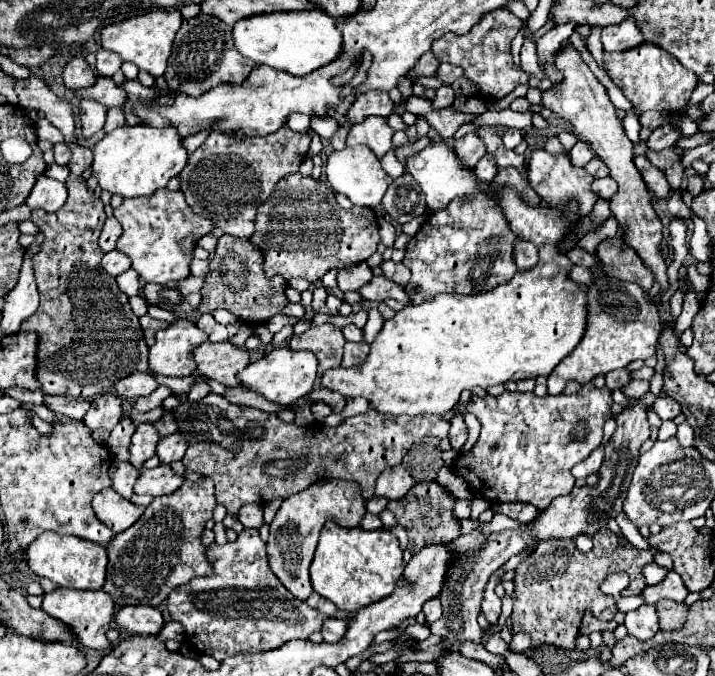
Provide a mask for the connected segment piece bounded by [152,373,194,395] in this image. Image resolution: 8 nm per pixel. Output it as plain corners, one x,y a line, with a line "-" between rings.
152,373
154,377
156,377
156,381
160,383
160,385
166,385
166,387
170,387
174,393
188,393
190,391
190,387
192,387
192,383
194,383
194,377
190,375
190,377
184,377
184,379
178,379
178,377
158,377
156,373

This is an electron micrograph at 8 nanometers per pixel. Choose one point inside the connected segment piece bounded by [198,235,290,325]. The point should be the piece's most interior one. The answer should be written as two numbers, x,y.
253,299

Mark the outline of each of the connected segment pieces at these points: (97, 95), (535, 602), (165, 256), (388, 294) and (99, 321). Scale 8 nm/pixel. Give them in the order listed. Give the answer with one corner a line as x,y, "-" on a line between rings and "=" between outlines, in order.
96,77
96,83
90,85
90,89
76,89
74,95
78,99
92,99
106,107
124,105
126,93
122,87
118,87
110,77
=
602,527
592,541
594,547
588,553
580,553
574,541
542,541
516,567
512,633
528,633
532,637
530,649
544,643
560,649
574,649
584,613
592,613
600,621
614,619
614,599
600,591
600,583
606,575
626,573
630,577
630,585
622,591
622,595
638,595
646,587
642,569
654,561
654,549
640,551
630,543
620,549
618,537
608,527
=
158,189
154,197
134,197
134,199
124,199
124,203
114,209
114,217
122,225
122,235
118,239
116,249
124,255
130,257
132,269
140,273
140,277
146,283
168,283
168,281
180,281
190,275
190,261
192,261
192,249
200,237
210,233
212,223
200,215
196,215
188,205
186,199
182,197
182,191
170,191
170,189
=
374,277
368,285
364,285
360,289
360,293
362,293
364,299
376,301
376,303
386,301
386,299
396,299
402,305
410,305
410,299
408,299
404,287
394,283
394,281
390,281
390,279
386,279
386,277
=
36,75
16,79
14,91
22,107
44,111
46,119
62,131
66,145
72,149
72,159
68,163
72,175
66,181
68,201
56,213
34,209
30,215
44,233
40,251
32,255
40,307
22,323
22,331
34,331
38,335
36,379
44,395
92,399
96,395
110,393
114,383
130,373
150,373
148,345
138,317
128,305
128,295
116,287
116,279
112,275
100,269
104,253
98,247
98,237
106,215
102,201
96,199
94,193
86,189
86,181
80,179
80,173
92,163
92,149
74,145
76,125
72,105
56,97

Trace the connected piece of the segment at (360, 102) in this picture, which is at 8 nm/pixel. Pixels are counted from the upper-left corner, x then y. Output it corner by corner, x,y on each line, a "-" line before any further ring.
368,91
368,93
360,93
358,99
354,101
354,105
348,109
346,117
352,123
360,123
364,117
368,115
382,115
388,117
392,113
392,99
388,97
388,93
384,91

